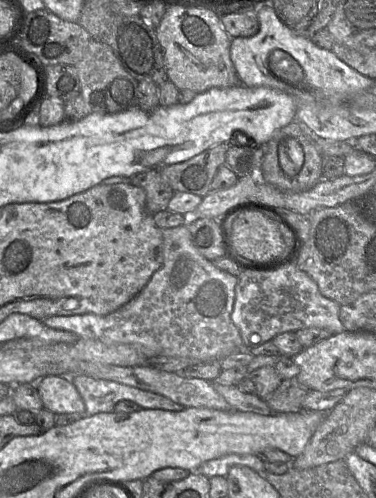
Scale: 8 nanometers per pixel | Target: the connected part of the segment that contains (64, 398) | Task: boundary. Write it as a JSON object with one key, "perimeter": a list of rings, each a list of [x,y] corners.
{"perimeter":[[[44,376],[35,383],[43,408],[57,414],[85,415],[84,402],[70,377]]]}

